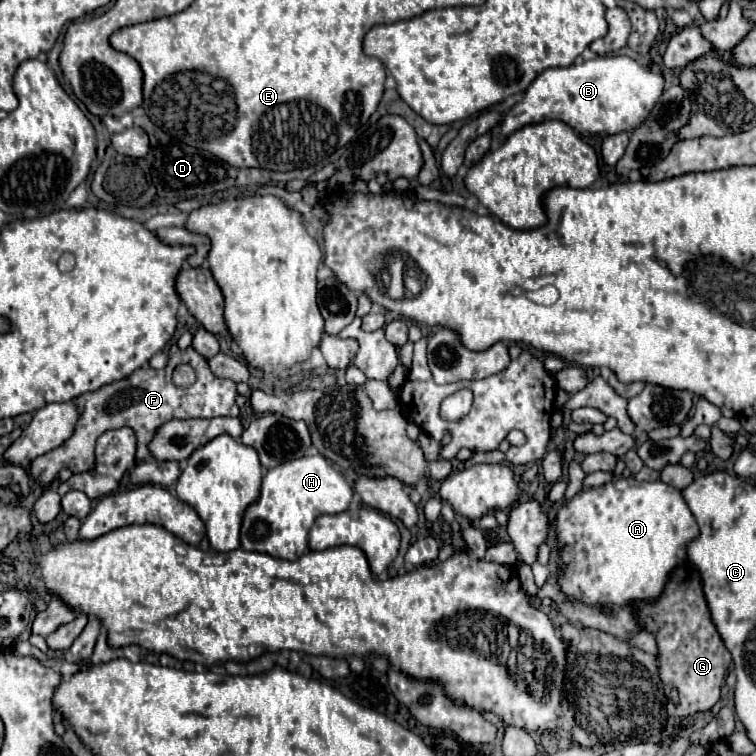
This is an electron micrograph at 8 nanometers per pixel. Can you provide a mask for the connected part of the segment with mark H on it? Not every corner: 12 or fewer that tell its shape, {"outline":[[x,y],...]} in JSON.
{"outline":[[322,455],[265,473],[245,551],[295,561],[351,485]]}

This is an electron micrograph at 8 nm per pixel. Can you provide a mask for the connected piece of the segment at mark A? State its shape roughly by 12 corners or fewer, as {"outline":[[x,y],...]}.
{"outline":[[617,477],[552,522],[559,589],[655,601],[699,527],[683,493]]}

